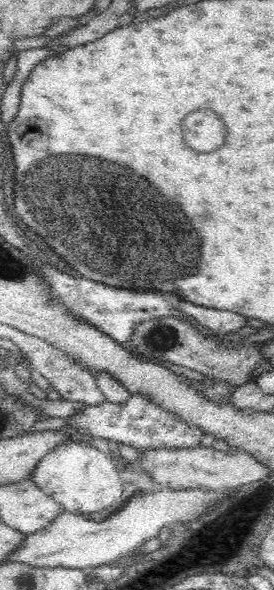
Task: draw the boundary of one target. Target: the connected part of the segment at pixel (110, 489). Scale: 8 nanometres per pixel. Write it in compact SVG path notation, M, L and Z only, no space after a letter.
M69 442L45 454L34 466L30 479L71 513L98 512L113 506L123 494L124 486L115 462L89 443Z

